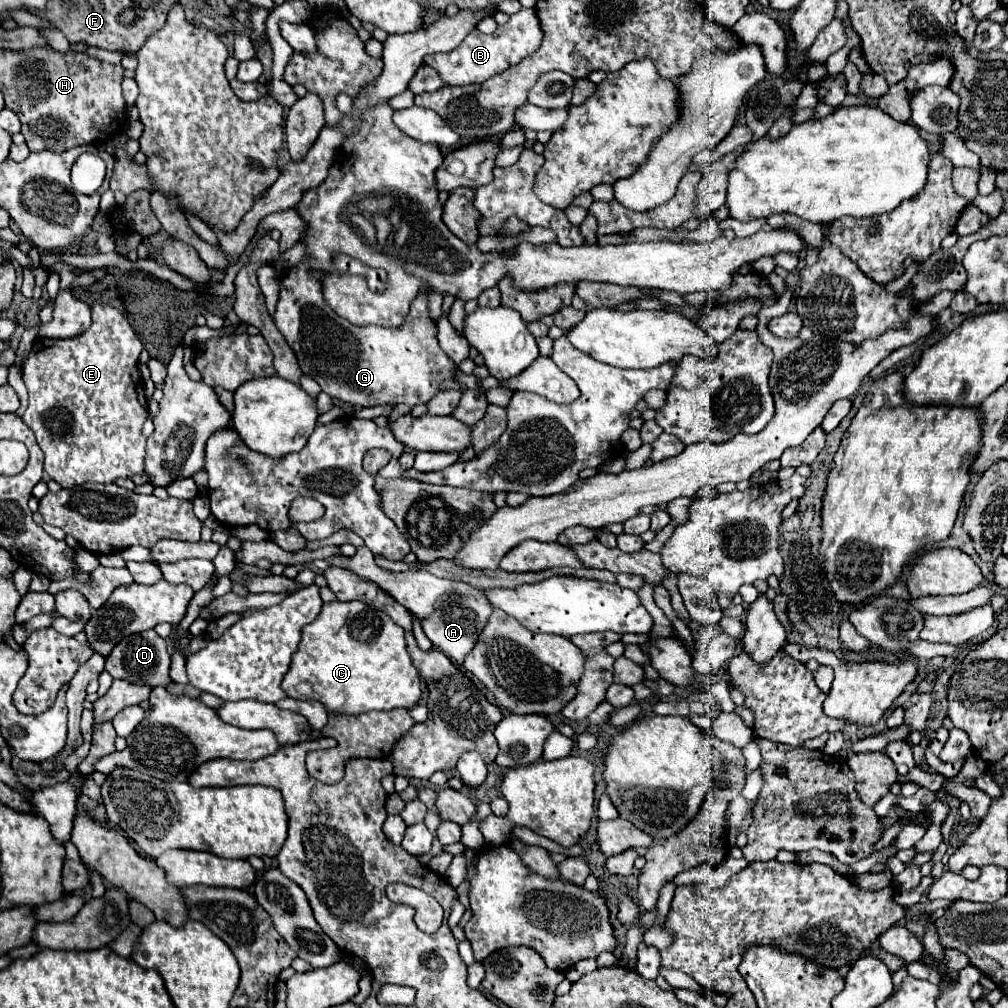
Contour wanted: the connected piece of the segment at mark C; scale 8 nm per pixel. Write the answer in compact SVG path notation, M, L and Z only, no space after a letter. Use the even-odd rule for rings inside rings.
M330 601L324 603L318 619L302 629L302 641L298 645L298 651L292 655L292 665L282 681L282 689L286 689L288 697L292 699L320 701L328 709L328 713L360 715L372 709L412 709L422 697L420 683L420 673L406 649L404 631L384 611L374 609L362 601Z

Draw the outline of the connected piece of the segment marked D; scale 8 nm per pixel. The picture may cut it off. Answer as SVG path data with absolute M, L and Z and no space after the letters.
M148 629L148 631L142 631L142 633L134 633L130 637L124 637L112 649L112 653L106 657L106 667L104 669L114 679L126 679L126 681L144 683L144 685L150 685L150 687L156 687L156 685L166 687L172 681L170 675L168 675L168 671L170 671L168 645L154 629Z

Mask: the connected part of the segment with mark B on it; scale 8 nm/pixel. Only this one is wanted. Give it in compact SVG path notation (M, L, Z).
M522 7L518 13L510 15L510 21L506 25L500 25L492 35L484 35L478 29L474 29L466 35L466 39L456 49L452 49L450 53L434 53L426 57L424 63L434 67L446 85L482 83L488 77L502 73L510 65L516 65L524 57L532 55L542 45L542 39L544 39L544 33L536 17L536 11Z

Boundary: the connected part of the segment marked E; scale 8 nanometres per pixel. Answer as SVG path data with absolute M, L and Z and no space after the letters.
M92 303L90 305L92 311L92 325L88 327L88 331L84 331L78 337L72 339L36 339L26 361L22 363L22 379L28 387L28 409L22 415L22 421L34 431L36 441L40 445L40 449L44 451L44 471L56 481L60 483L64 489L66 487L76 487L76 485L84 485L88 481L92 483L114 483L118 479L132 479L138 473L144 473L144 461L146 461L146 437L142 435L142 425L148 417L148 403L144 397L144 383L142 383L142 375L138 371L138 357L142 353L142 343L136 337L134 329L130 327L128 319L124 317L124 313L120 313L118 309L104 305L104 303Z

